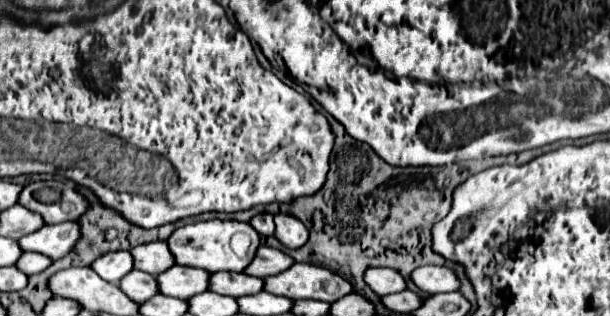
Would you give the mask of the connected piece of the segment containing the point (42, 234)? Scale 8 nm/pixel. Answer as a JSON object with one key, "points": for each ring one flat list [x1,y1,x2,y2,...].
{"points":[[62,222,54,226,40,228,32,232,30,236,24,236,18,240,20,248,24,252,40,252,52,260,58,260,78,244,78,224,76,222]]}

